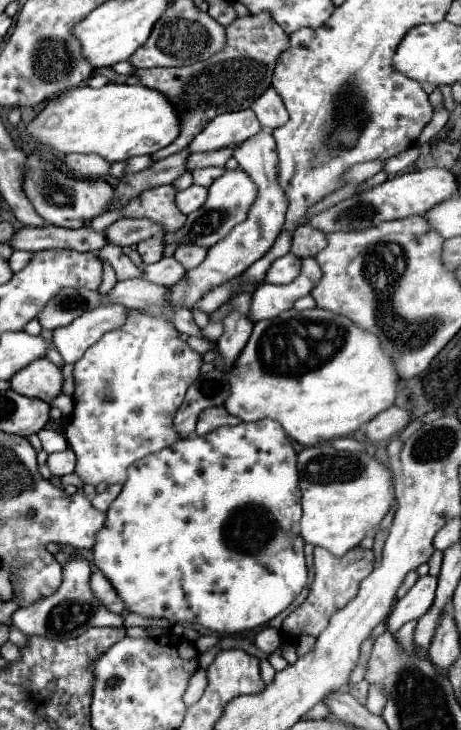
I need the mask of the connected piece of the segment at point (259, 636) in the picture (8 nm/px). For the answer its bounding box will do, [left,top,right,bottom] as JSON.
[254,627,280,653]

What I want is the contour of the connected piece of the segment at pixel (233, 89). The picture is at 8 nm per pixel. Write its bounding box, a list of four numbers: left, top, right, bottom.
[132,11,288,161]

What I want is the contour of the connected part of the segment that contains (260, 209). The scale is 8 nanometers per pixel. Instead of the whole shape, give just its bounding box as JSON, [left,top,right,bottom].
[170,131,288,309]

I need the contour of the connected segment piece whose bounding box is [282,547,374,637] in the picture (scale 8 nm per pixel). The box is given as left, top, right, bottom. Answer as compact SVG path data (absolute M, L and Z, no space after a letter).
M316 547L314 549L314 569L316 569L316 575L314 575L306 601L298 609L294 609L282 623L282 631L286 637L296 637L296 635L298 637L300 635L318 637L326 629L334 611L342 609L350 599L354 599L354 595L358 593L360 581L372 573L374 553L370 549L354 547L344 557L334 557L330 555L330 551Z

